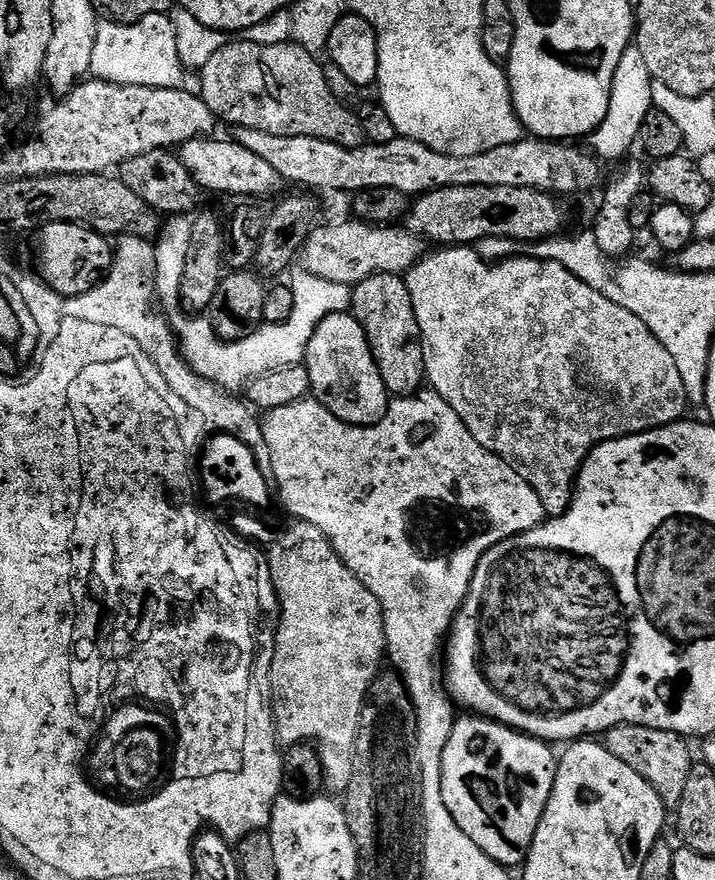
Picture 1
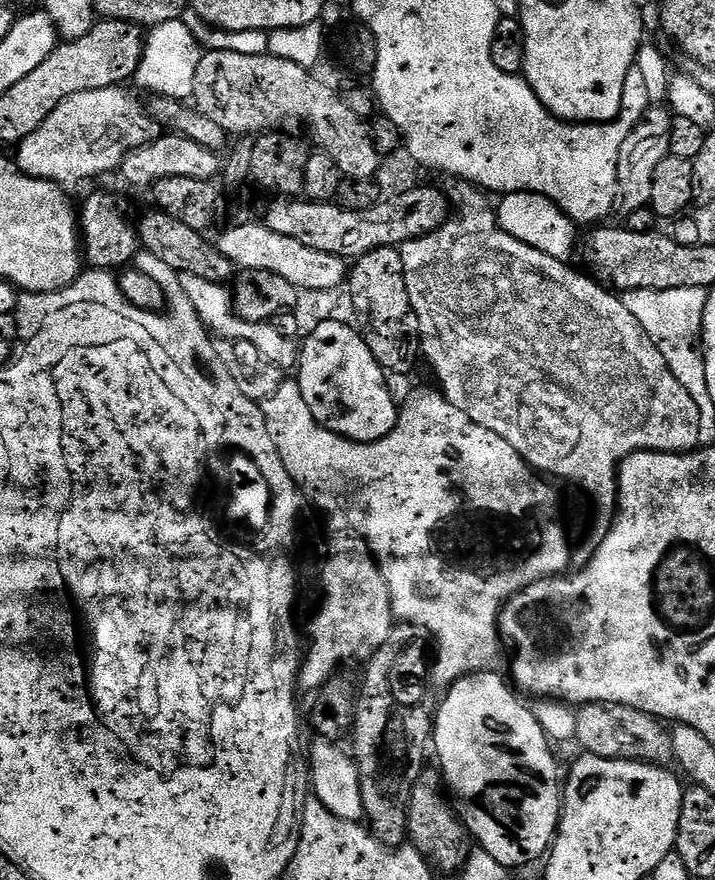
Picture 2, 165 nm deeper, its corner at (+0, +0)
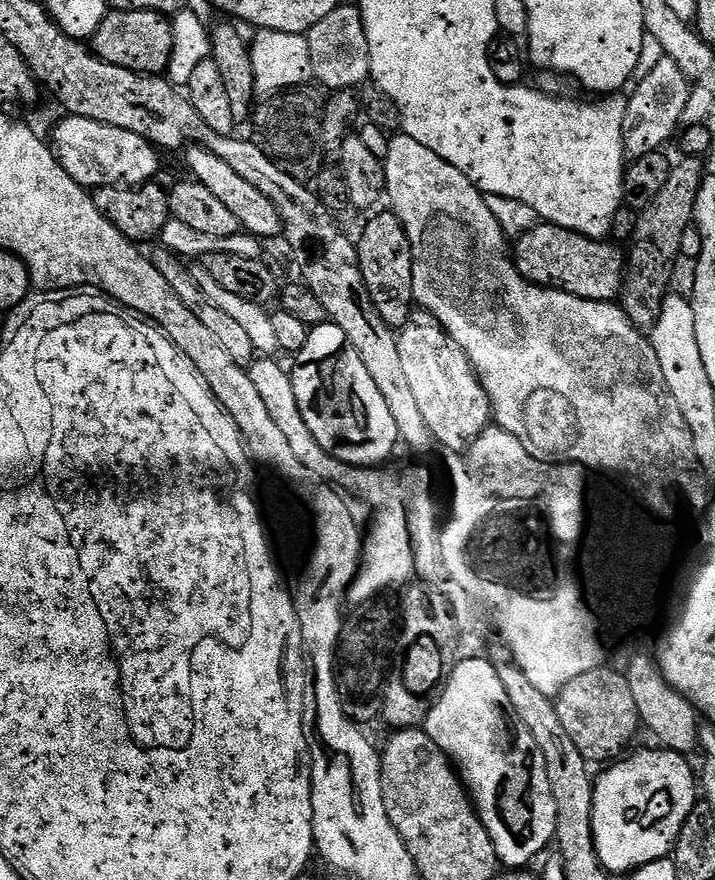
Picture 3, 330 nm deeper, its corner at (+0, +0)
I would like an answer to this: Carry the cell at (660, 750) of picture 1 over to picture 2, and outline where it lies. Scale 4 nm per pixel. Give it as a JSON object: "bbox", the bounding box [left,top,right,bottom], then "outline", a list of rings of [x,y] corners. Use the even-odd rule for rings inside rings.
{"bbox":[575,704,672,766],"outline":[[[586,704],[576,712],[577,734],[575,743],[581,744],[583,751],[598,758],[619,758],[622,760],[640,760],[643,764],[658,764],[668,766],[672,759],[671,731],[655,716],[646,714],[642,710],[634,710],[630,706],[621,704]]]}

